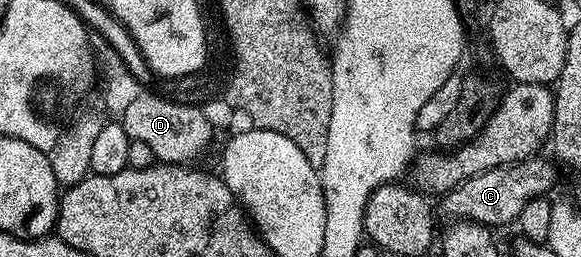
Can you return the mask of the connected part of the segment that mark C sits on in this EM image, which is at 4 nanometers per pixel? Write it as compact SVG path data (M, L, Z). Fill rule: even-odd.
M541 159L520 160L517 164L505 164L502 168L492 168L483 174L467 178L440 197L442 210L453 222L473 220L493 230L497 230L500 224L512 225L523 210L523 206L549 194L545 192L551 191L553 183L557 180L558 165L552 159L549 159L550 161Z

